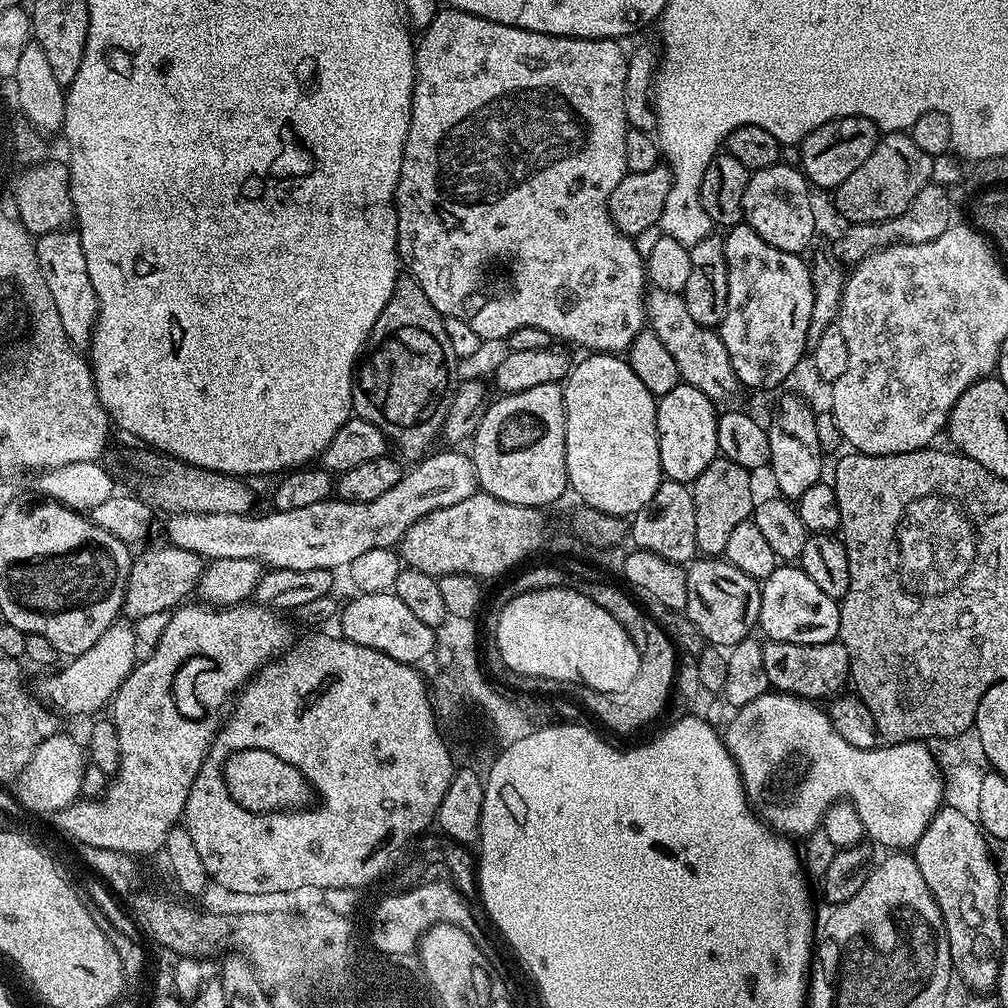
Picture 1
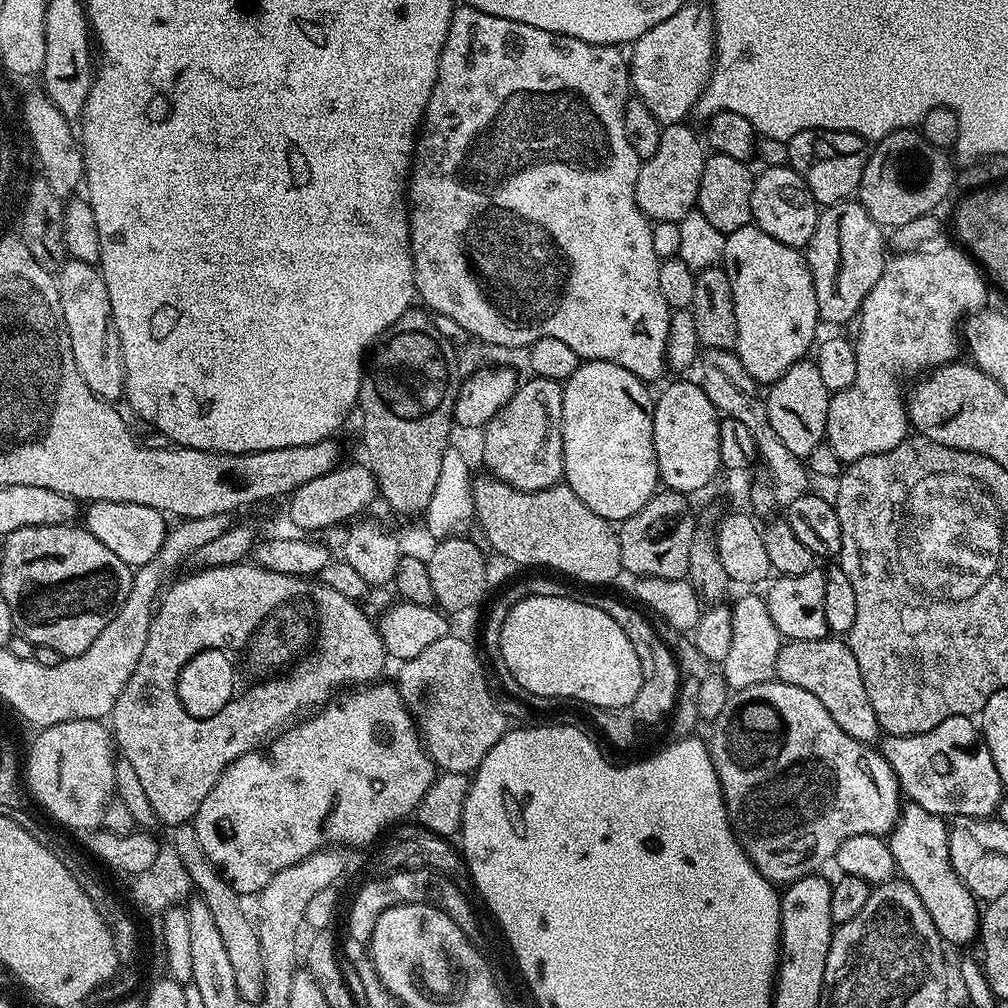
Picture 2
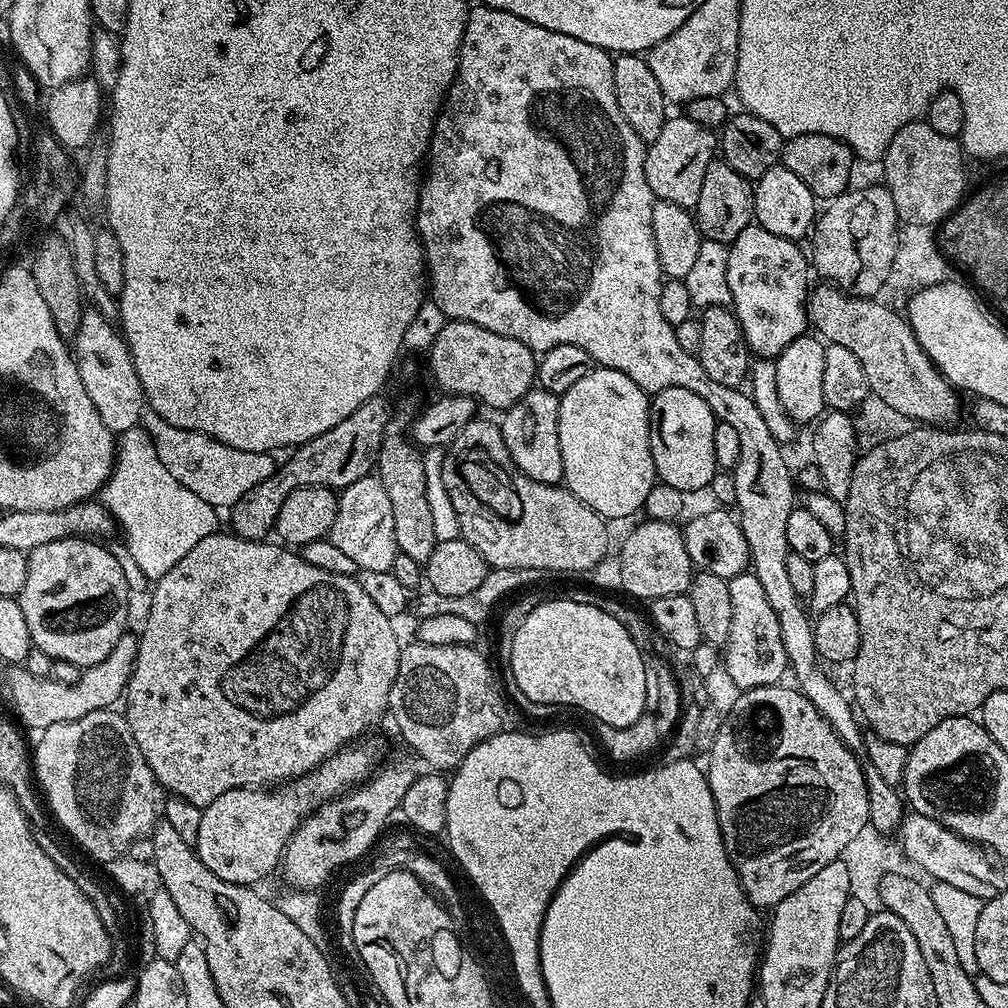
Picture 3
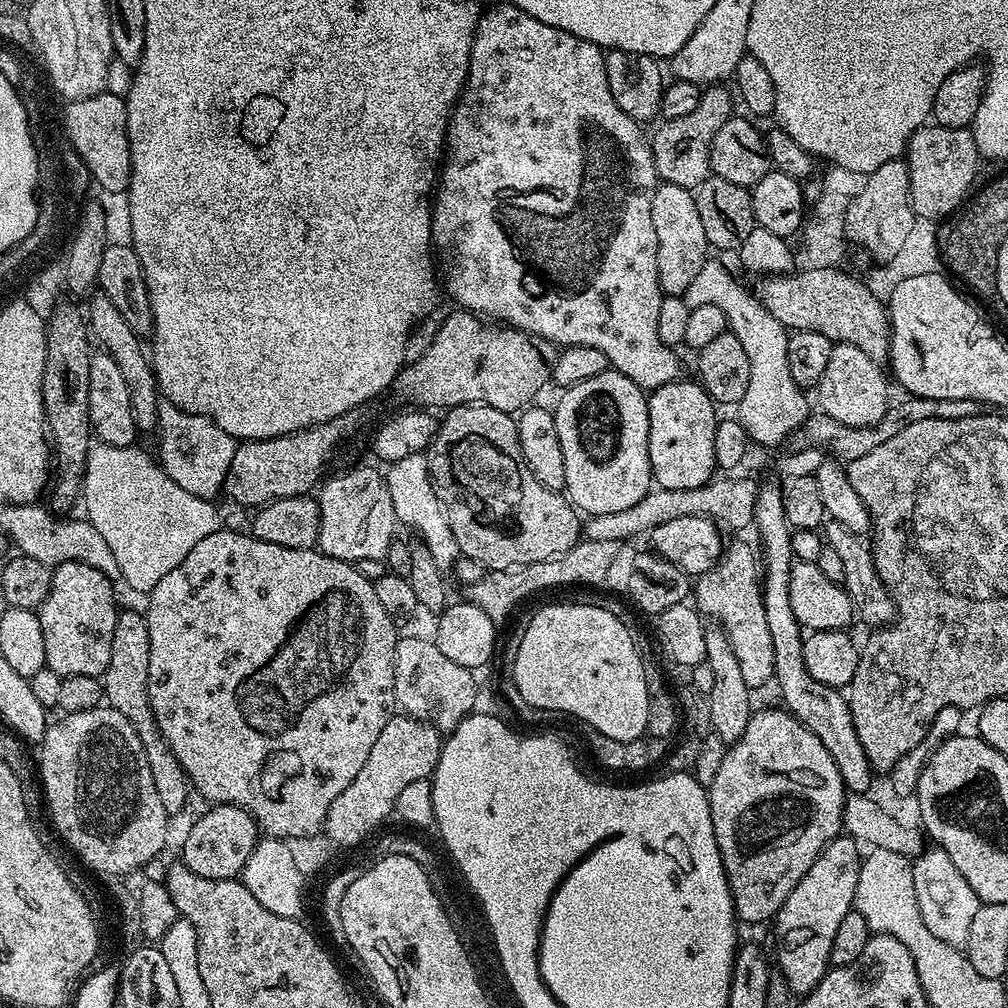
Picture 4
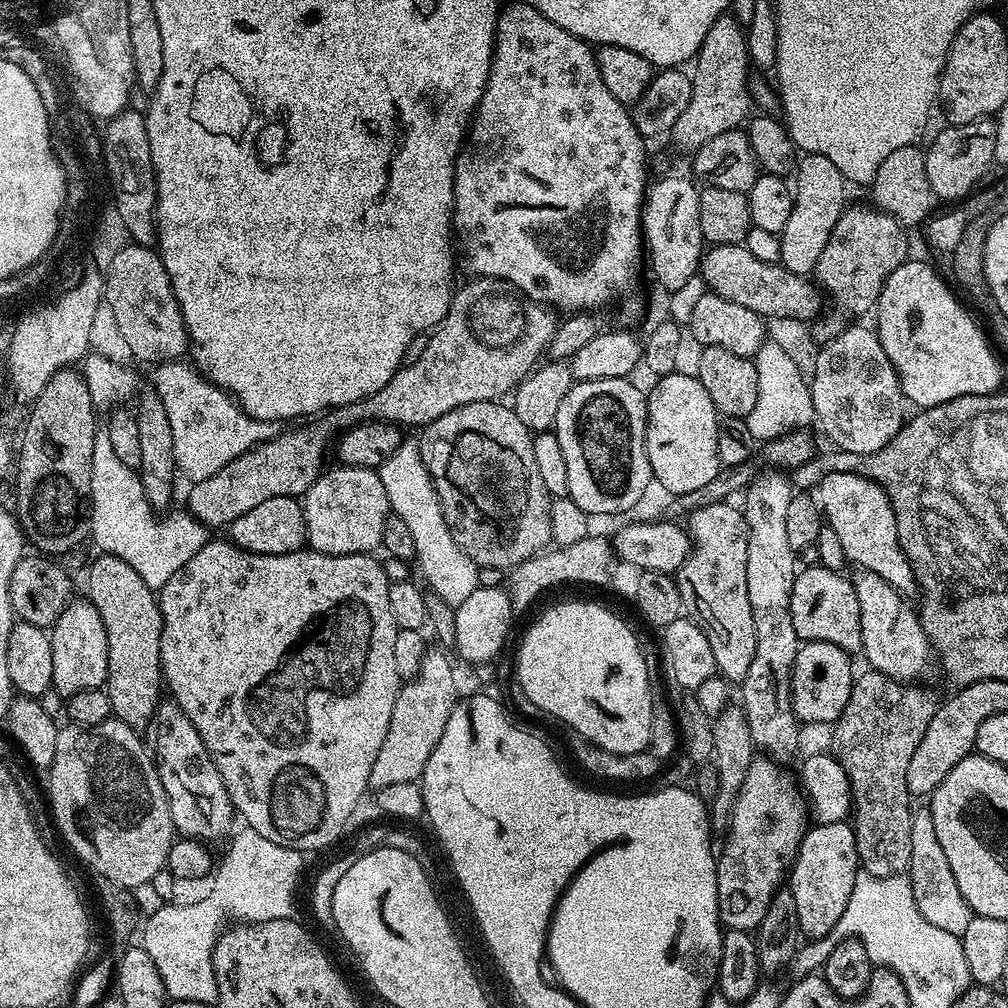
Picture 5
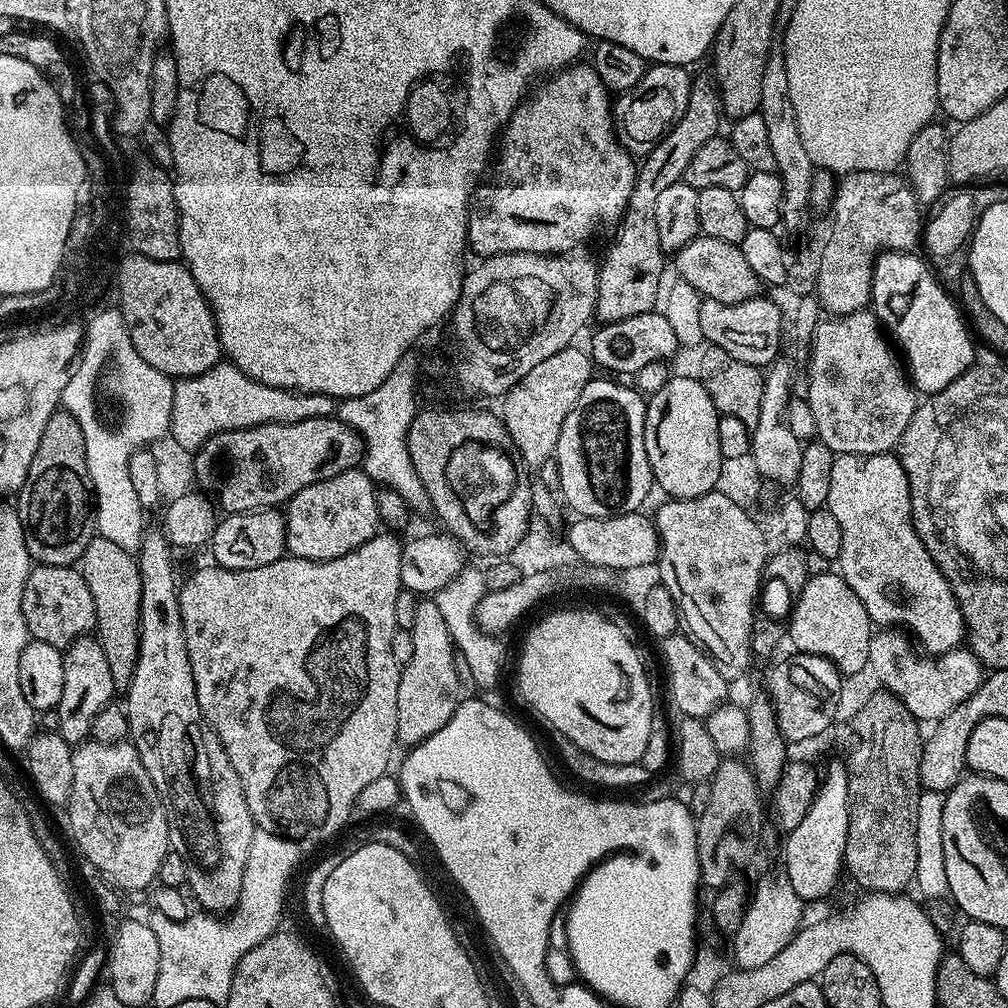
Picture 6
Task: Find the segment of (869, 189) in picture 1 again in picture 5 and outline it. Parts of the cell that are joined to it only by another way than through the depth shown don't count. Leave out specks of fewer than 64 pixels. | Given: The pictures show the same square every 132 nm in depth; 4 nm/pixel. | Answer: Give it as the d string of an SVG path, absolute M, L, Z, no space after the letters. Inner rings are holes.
M962 124L959 126L944 126L944 129L937 134L932 140L932 145L927 145L924 157L926 158L926 178L930 178L930 190L934 190L937 201L944 202L944 200L960 200L972 187L977 187L980 184L980 179L982 178L983 172L994 163L994 157L996 155L996 138L995 135L983 132L983 127L977 126L975 124Z

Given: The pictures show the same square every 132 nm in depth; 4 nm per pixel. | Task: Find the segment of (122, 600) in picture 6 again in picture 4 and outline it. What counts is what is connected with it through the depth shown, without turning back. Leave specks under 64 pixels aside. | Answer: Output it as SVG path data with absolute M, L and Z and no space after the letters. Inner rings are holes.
M121 611L117 615L114 626L114 642L110 642L110 662L102 677L104 700L107 707L122 714L122 718L126 718L130 726L134 726L134 734L138 734L138 742L142 742L146 750L146 759L150 764L150 773L153 775L159 799L165 806L169 817L176 818L176 815L188 804L190 781L170 750L166 738L158 730L158 722L154 718L148 697L149 674L150 634L147 619L141 613L139 616L136 612Z

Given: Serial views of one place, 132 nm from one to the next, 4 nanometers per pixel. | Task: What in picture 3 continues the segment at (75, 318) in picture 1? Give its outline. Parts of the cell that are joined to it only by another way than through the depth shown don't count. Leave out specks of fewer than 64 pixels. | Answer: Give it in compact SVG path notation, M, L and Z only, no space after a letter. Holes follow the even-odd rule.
M89 307L80 315L80 325L74 337L74 355L82 386L86 394L90 394L90 402L94 402L94 410L98 410L102 422L106 422L114 434L133 431L141 423L146 401L128 344L117 325L107 320L97 308Z

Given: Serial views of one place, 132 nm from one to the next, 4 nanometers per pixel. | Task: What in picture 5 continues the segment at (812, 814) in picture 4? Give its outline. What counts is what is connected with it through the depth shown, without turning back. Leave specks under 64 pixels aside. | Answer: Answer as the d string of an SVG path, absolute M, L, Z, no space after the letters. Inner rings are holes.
M755 758L749 764L746 770L745 781L742 782L741 788L736 794L736 799L733 802L732 813L728 820L726 837L724 840L724 849L719 849L718 859L716 862L716 885L718 886L718 906L720 907L720 922L721 925L727 926L734 931L755 930L759 928L762 918L766 918L766 910L772 905L772 900L776 897L777 892L780 891L782 885L785 883L786 877L789 875L792 863L796 861L796 855L800 849L800 843L804 841L804 835L810 828L810 812L806 807L805 797L802 795L801 789L794 783L794 776L787 772L787 767L781 766L777 761L771 758Z

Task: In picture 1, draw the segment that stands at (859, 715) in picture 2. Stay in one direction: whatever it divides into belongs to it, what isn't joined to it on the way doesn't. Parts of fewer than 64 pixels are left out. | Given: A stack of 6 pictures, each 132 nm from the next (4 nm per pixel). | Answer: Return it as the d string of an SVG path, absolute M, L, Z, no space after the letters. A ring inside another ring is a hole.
M765 639L764 661L766 678L775 691L786 692L789 696L803 696L813 702L823 701L823 696L832 698L841 691L840 688L849 679L848 655L846 646L839 639L825 644L795 644Z

